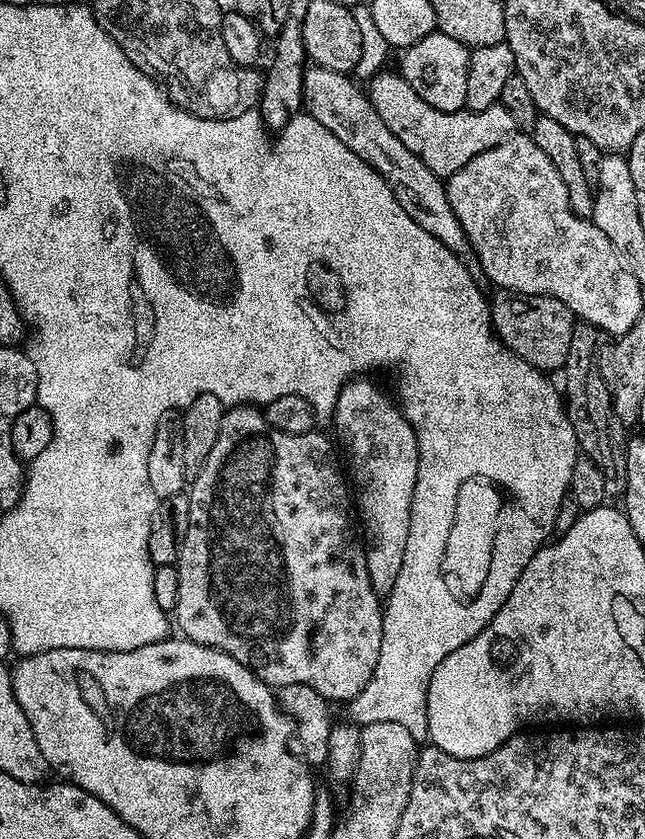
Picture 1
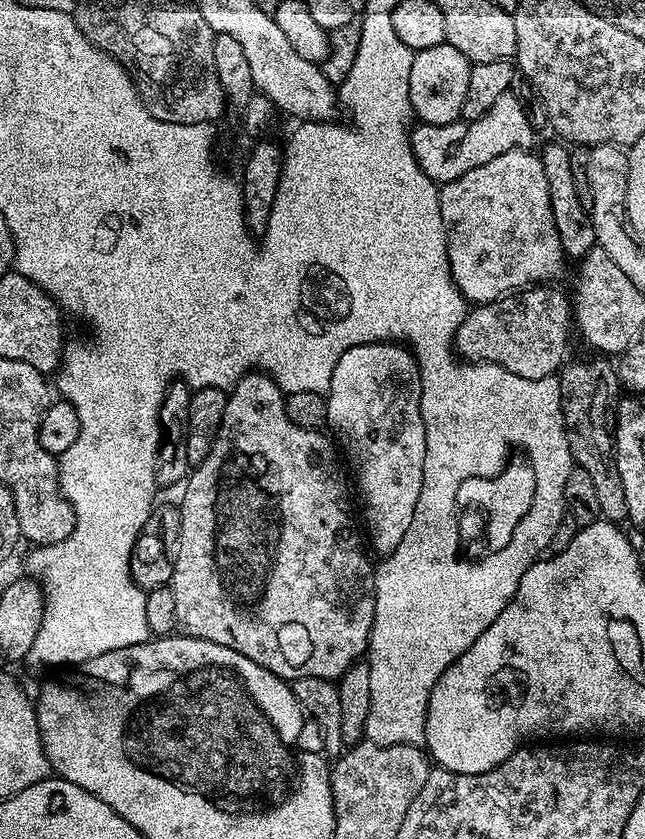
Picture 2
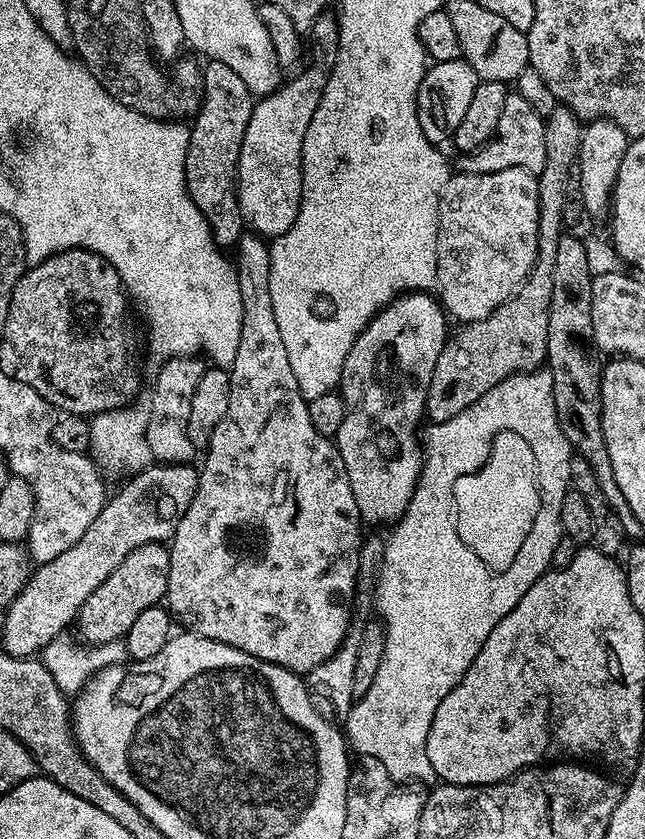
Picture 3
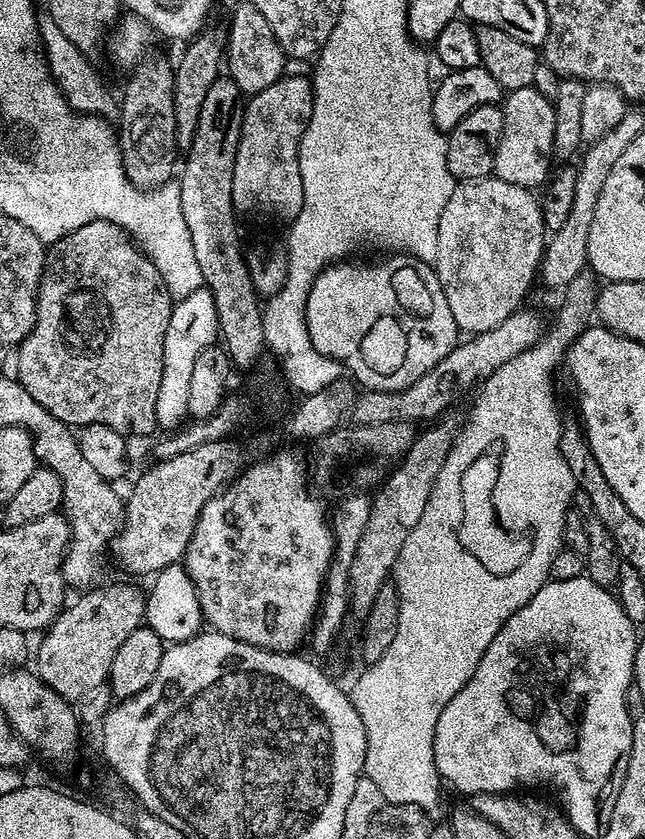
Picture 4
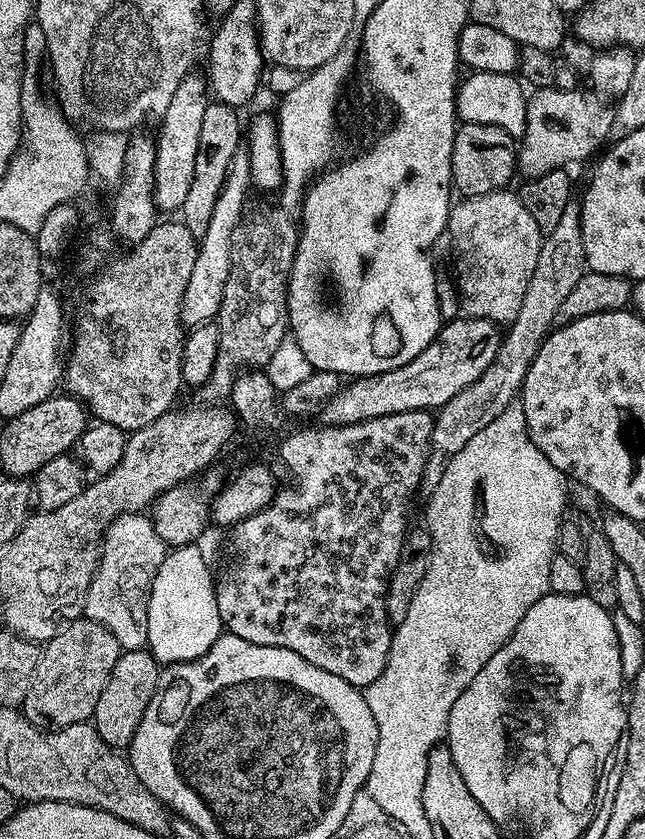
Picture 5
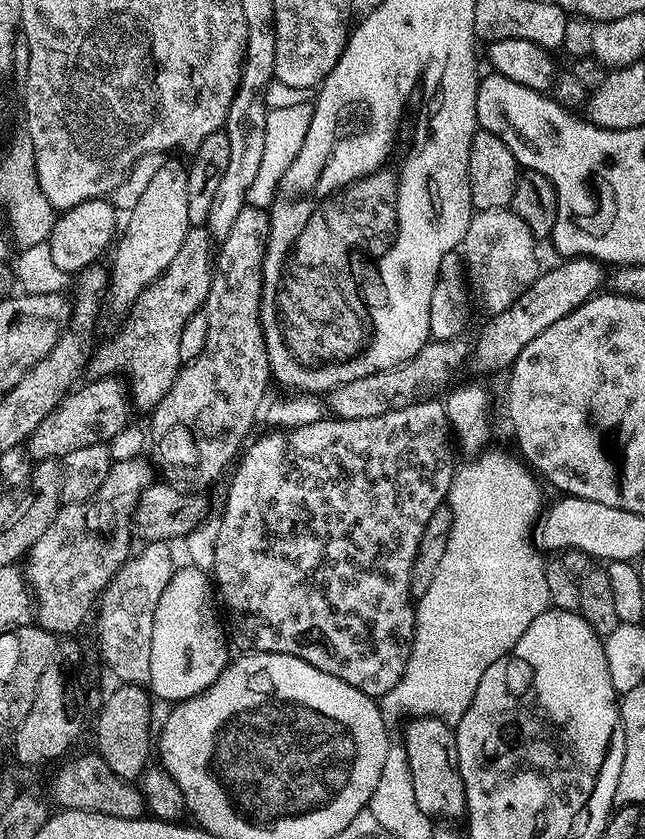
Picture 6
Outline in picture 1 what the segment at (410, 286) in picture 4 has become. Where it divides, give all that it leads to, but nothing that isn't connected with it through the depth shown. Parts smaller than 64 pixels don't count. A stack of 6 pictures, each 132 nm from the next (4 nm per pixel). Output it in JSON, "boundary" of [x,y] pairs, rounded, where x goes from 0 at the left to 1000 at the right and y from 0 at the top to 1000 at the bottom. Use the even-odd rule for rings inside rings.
{"boundary":[[[547,451],[535,458],[533,464],[524,470],[524,479],[518,492],[518,502],[521,501],[521,510],[533,518],[533,529],[540,533],[540,539],[546,542],[546,563],[543,558],[543,567],[549,573],[549,582],[558,585],[558,596],[555,591],[555,610],[564,614],[564,634],[561,629],[561,644],[564,647],[564,664],[567,665],[567,679],[574,684],[574,698],[581,703],[583,709],[598,713],[611,703],[611,694],[617,694],[617,684],[623,684],[623,670],[629,665],[629,636],[636,632],[636,610],[639,608],[639,595],[642,594],[642,574],[648,567],[648,527],[642,513],[636,508],[636,503],[616,485],[612,480],[606,482],[598,473],[589,468],[589,462],[583,458],[575,458],[571,451]]]}

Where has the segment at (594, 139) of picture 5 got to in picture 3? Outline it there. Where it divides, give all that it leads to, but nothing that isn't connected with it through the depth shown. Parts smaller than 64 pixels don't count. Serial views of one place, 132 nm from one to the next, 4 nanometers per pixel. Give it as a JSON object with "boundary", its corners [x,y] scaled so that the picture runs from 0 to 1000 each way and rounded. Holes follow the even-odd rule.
{"boundary":[[[789,108],[784,126],[778,126],[778,141],[772,141],[763,163],[736,181],[712,188],[715,206],[766,207],[772,203],[814,200],[822,206],[836,207],[843,197],[843,139],[833,136],[828,126],[822,126],[805,110]]]}

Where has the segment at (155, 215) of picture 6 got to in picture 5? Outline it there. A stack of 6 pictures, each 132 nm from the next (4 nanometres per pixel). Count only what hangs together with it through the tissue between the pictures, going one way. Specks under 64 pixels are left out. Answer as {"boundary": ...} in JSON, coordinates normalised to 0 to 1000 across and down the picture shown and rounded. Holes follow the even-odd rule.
{"boundary":[[[302,88],[287,91],[285,97],[276,103],[276,107],[270,107],[270,112],[257,126],[257,136],[248,139],[245,144],[248,159],[243,160],[242,173],[239,173],[242,182],[239,191],[239,236],[242,237],[243,249],[250,254],[267,253],[271,248],[273,251],[284,249],[288,241],[288,230],[295,228],[295,217],[301,217],[301,188],[307,188],[307,168],[310,168],[313,156],[313,139],[318,138],[326,123],[326,114],[319,108],[318,92],[310,91],[302,91]]]}

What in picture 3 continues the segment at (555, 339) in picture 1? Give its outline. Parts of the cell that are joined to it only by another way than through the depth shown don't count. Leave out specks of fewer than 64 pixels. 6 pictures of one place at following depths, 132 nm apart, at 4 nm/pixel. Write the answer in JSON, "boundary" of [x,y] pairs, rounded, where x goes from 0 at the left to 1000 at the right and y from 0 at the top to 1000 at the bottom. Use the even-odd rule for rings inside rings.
{"boundary":[[[864,126],[843,139],[843,197],[834,207],[837,255],[831,316],[789,358],[753,379],[721,385],[715,390],[719,392],[690,409],[679,431],[673,431],[673,446],[664,461],[660,496],[665,502],[696,501],[753,471],[766,459],[789,448],[829,443],[848,430],[847,400],[853,398],[853,362],[859,355],[859,303],[865,303],[874,247],[884,232],[881,213],[885,210],[888,213],[899,190],[901,156],[902,145],[878,128]]]}

